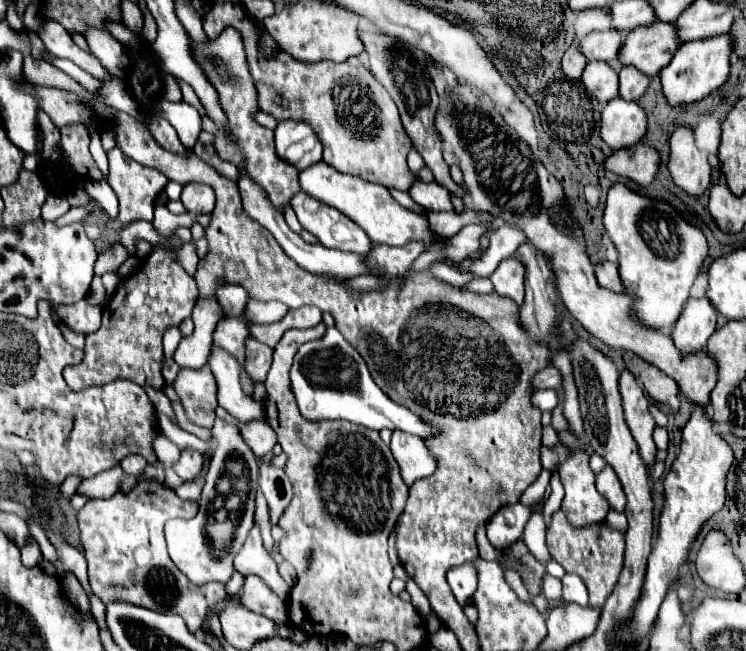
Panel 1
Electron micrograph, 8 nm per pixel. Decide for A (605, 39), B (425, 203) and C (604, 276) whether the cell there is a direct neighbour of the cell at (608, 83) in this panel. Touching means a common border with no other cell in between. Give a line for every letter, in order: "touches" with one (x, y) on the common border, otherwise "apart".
A: touches (600, 60)
B: apart
C: apart

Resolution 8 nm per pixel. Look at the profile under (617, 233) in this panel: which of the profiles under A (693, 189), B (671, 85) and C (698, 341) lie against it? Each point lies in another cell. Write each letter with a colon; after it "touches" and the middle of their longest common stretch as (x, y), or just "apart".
A: apart
B: apart
C: touches (679, 316)

